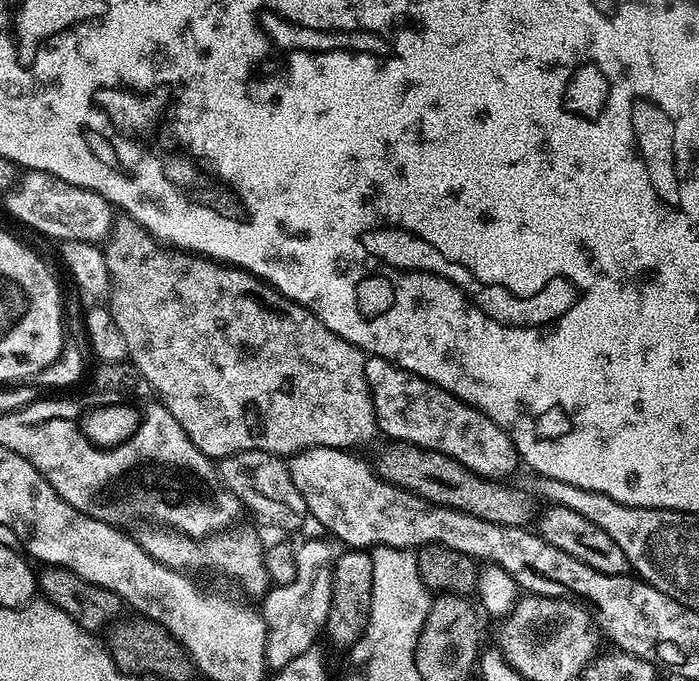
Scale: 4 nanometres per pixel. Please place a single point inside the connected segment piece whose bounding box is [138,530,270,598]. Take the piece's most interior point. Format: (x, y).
(241, 558)

